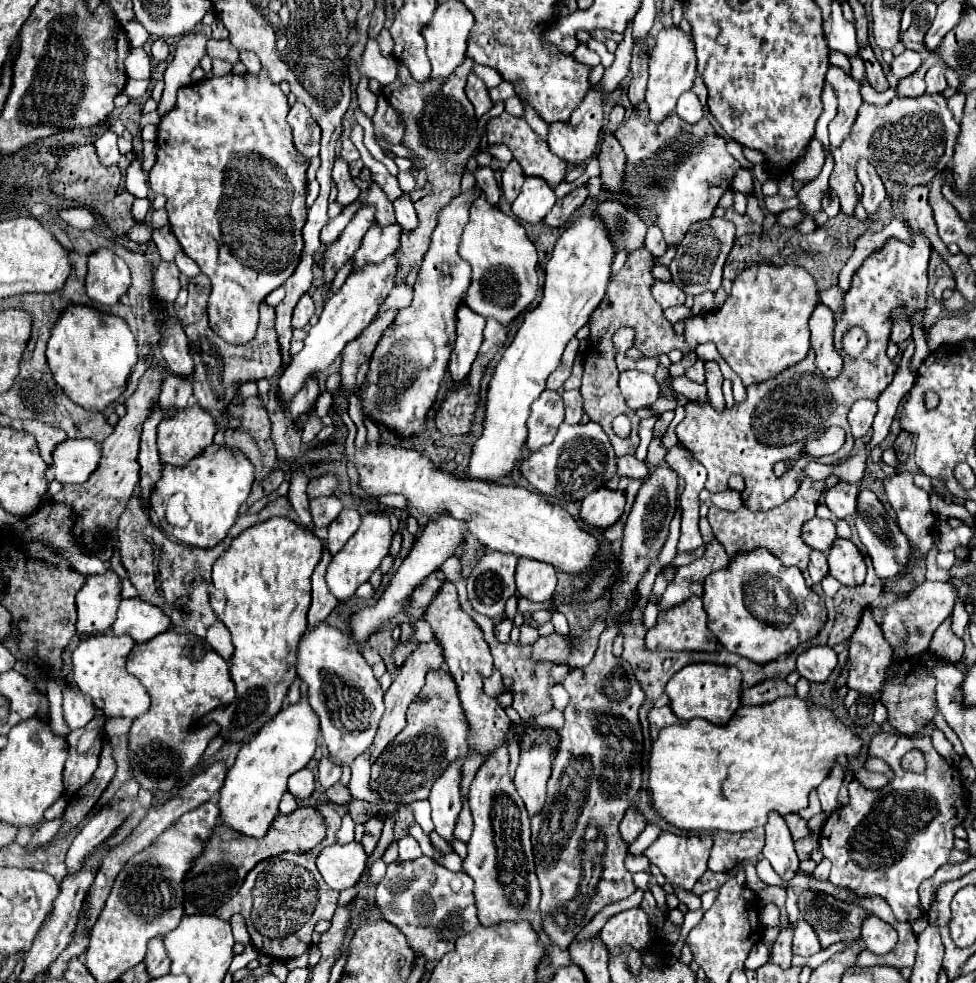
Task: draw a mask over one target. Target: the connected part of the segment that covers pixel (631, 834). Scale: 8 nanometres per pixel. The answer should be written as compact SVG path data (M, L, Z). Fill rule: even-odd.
M628 810L624 820L620 822L620 836L624 838L626 844L632 844L638 838L638 834L644 830L644 826L646 826L644 818L638 812Z

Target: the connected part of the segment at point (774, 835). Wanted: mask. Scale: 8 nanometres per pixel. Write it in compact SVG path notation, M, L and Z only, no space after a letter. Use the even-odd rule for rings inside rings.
M776 812L768 816L766 824L766 846L762 850L764 858L770 860L772 868L782 876L782 878L792 878L798 870L798 856L794 850L794 840L792 834L784 822L784 818Z

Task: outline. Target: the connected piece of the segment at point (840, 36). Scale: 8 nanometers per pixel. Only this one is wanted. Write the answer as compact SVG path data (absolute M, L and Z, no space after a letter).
M832 2L832 34L826 36L828 46L844 52L846 56L858 56L860 48L856 42L856 30L852 22L846 22L838 2Z

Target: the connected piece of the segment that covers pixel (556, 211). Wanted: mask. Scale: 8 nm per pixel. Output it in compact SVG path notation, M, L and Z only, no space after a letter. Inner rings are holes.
M582 184L582 186L576 186L570 194L566 194L564 198L560 198L556 202L556 206L552 208L552 212L544 218L550 226L554 228L560 228L560 226L566 226L574 212L582 206L582 202L588 198L588 184Z

